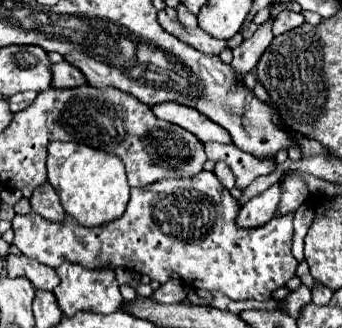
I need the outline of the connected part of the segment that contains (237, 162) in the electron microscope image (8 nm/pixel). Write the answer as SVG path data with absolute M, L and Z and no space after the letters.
M203 143L205 147L205 155L215 161L215 159L225 159L225 163L231 167L231 171L237 177L235 187L239 191L243 191L253 179L267 175L271 171L275 171L275 165L265 163L253 155L247 155L243 151L239 151L233 143L229 145L219 145L219 143Z

